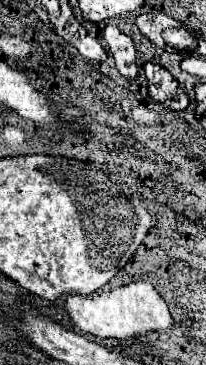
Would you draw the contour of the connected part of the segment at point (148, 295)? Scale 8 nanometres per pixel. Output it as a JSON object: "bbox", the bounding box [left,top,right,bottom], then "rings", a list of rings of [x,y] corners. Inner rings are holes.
{"bbox":[66,282,172,340],"rings":[[[130,282],[110,292],[102,292],[100,296],[72,294],[66,298],[66,310],[80,330],[98,338],[128,340],[144,332],[164,330],[172,326],[172,316],[168,312],[168,306],[150,282]]]}

